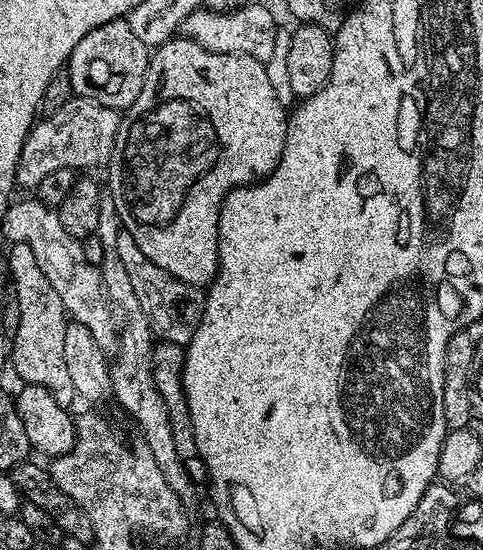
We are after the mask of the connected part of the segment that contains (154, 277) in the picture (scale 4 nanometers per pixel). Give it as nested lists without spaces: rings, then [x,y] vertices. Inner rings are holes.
[[[125,231],[117,235],[117,255],[121,255],[121,263],[133,283],[133,292],[137,294],[137,303],[141,303],[141,311],[145,311],[145,319],[149,319],[152,334],[160,341],[186,347],[193,339],[193,331],[197,331],[201,323],[204,290],[189,283],[181,283],[181,279],[169,275],[169,271],[161,271],[157,263],[145,259],[145,254],[141,247],[137,247],[133,235]]]

